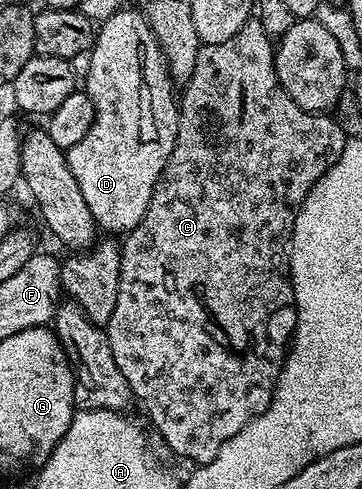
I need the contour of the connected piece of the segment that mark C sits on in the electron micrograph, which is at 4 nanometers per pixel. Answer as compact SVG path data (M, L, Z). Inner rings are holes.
M256 18L246 21L234 38L201 47L194 62L194 74L190 74L188 83L183 85L178 107L180 117L174 150L154 186L154 194L150 194L150 206L146 206L142 222L138 222L135 230L127 233L122 240L118 302L114 302L114 314L110 314L106 331L110 350L114 350L114 362L118 362L118 370L122 370L126 382L130 382L133 397L148 411L153 426L160 431L169 450L193 460L193 465L199 466L210 462L214 454L222 450L222 442L234 438L234 434L259 416L272 400L284 357L296 332L296 299L292 275L288 272L288 249L292 243L294 218L318 178L322 178L322 174L326 174L326 170L338 162L346 137L331 115L302 110L302 106L298 106L298 102L294 102L294 98L282 90L276 77L273 41L264 33Z

